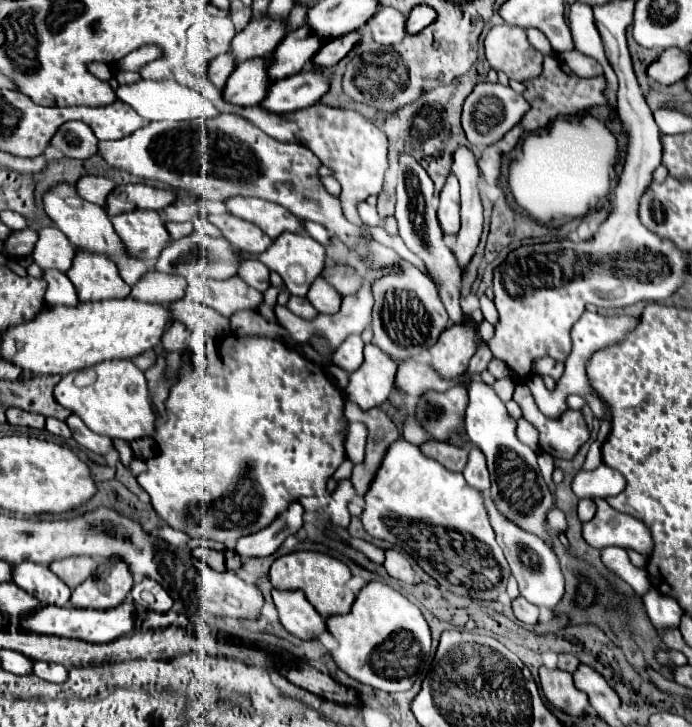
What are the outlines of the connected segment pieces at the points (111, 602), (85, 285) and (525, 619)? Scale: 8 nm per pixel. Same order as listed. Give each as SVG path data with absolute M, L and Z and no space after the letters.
M110 559L100 565L94 577L90 577L88 581L84 581L72 591L70 603L74 607L92 605L92 607L82 607L82 609L100 609L96 605L104 605L102 609L112 609L112 607L118 607L126 599L132 585L134 581L128 567L122 561Z
M78 251L74 265L66 271L68 279L74 283L80 301L104 301L104 299L124 299L130 295L130 285L118 277L118 269L108 257Z
M518 597L518 599L512 603L512 607L514 607L514 615L516 615L522 623L526 623L526 625L536 625L536 623L538 623L538 607L532 605L532 603L528 603L524 597Z

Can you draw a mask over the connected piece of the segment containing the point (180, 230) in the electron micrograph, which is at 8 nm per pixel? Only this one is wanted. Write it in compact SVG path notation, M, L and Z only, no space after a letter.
M170 221L168 225L170 225L170 227L168 227L168 231L170 231L170 237L172 237L172 239L186 237L186 235L190 235L190 233L194 231L192 223L174 223L174 221Z

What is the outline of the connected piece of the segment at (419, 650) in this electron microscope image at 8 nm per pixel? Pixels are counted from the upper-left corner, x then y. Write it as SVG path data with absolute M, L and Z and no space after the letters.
M380 581L360 589L350 613L332 615L326 623L338 641L338 649L332 651L336 665L350 677L388 693L408 691L416 681L420 663L430 655L430 627L422 611Z

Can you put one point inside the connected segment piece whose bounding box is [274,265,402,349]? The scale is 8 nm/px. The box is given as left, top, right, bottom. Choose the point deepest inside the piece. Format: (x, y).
(354, 317)

